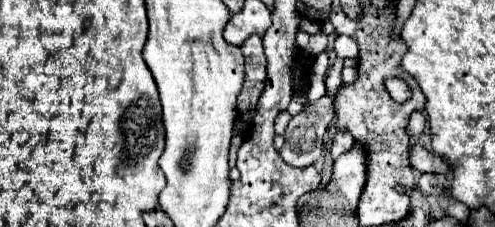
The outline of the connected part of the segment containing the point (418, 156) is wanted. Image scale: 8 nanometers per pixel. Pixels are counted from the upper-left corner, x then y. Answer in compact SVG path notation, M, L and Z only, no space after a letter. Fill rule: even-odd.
M414 144L410 148L410 164L418 170L418 172L434 172L434 174L446 174L450 170L450 166L440 160L440 156L428 152L426 148L422 148L420 144Z

